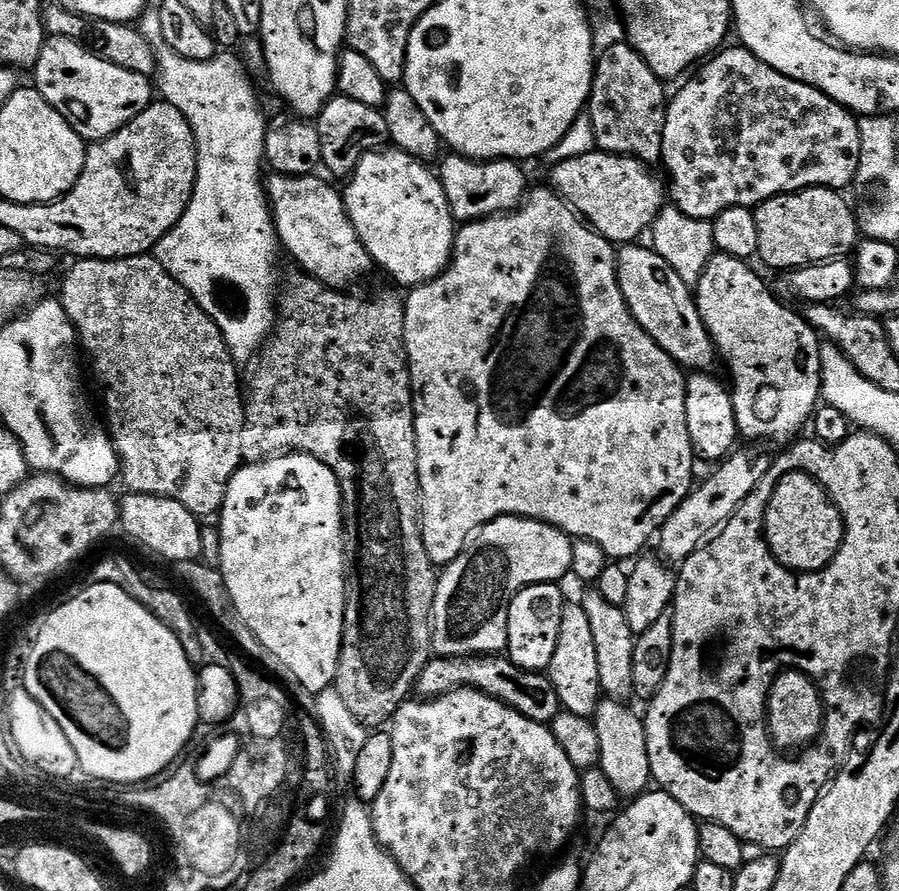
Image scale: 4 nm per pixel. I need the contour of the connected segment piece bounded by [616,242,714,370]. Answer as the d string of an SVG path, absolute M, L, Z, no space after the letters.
M640 242L626 244L616 253L616 273L624 301L628 303L633 318L640 323L642 330L646 330L646 334L650 334L650 338L654 338L654 342L658 342L658 346L662 346L662 350L666 350L666 354L670 354L672 360L688 370L707 369L712 356L714 360L714 345L698 314L693 289L686 282L682 282L682 278L678 278L678 274L674 274L670 262L666 262L666 258L662 258L662 254L658 254L656 249L651 246L643 248L642 245L643 243Z

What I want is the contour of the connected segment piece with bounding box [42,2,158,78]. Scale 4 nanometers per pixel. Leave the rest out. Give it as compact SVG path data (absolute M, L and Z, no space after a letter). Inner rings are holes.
M59 2L43 5L42 22L48 36L78 40L88 52L94 53L98 58L114 66L122 66L122 70L134 70L134 74L142 74L149 78L157 75L156 51L153 50L152 43L140 33L139 27L131 23L89 20L78 15L77 12L66 10L66 6L62 6Z

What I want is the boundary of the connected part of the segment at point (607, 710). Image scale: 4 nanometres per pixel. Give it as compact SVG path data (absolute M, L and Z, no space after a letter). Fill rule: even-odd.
M604 698L596 705L594 723L600 747L598 767L604 771L606 778L610 778L621 798L635 798L653 783L653 779L643 719L639 715L636 717L624 704L627 703L616 698Z

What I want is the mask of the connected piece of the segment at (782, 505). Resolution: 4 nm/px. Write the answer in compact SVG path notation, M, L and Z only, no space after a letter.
M788 472L773 485L764 535L768 548L785 568L818 572L836 556L844 540L844 519L825 488L807 472Z

